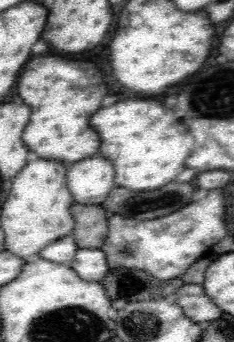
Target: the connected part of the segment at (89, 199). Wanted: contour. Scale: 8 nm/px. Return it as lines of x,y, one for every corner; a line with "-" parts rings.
92,156
68,166
68,189
74,203
101,205
115,187
114,166
102,156

